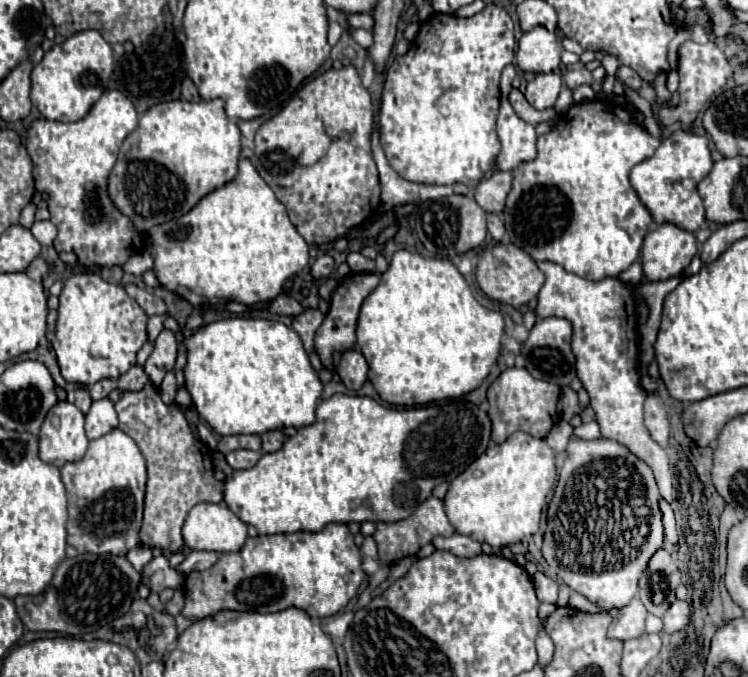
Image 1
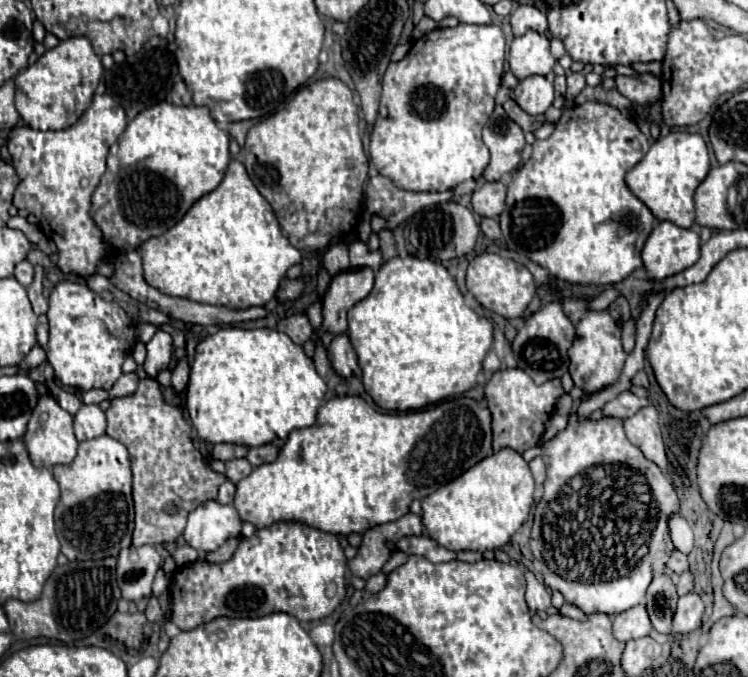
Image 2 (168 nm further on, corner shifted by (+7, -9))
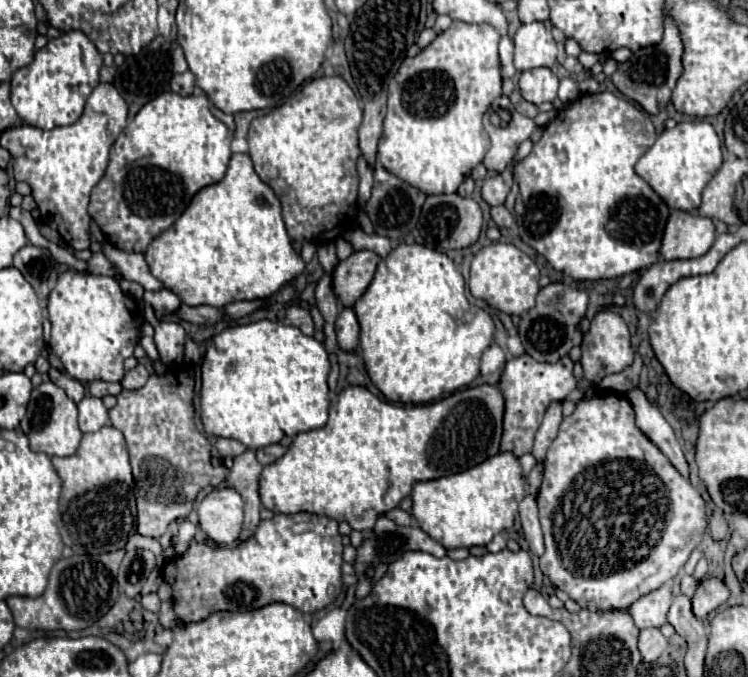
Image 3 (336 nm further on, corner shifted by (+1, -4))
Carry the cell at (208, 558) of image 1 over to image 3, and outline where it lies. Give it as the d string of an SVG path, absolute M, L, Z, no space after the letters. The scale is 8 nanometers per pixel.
M245 451L243 455L233 459L233 467L231 467L231 475L227 477L227 483L231 489L235 489L245 503L245 523L243 523L243 531L239 533L239 541L247 541L257 525L259 525L259 511L261 511L261 501L259 501L259 473L261 473L261 465L255 459L253 451Z

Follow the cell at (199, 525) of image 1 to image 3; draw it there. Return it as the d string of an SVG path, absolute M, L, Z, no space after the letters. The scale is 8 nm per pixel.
M233 489L209 493L199 505L199 527L217 543L235 545L243 527L243 501Z

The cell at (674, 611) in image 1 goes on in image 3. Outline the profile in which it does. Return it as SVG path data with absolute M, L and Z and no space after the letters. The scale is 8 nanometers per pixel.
M703 579L691 599L693 603L693 615L697 619L705 619L711 611L715 611L719 605L723 605L729 597L729 589L719 579Z

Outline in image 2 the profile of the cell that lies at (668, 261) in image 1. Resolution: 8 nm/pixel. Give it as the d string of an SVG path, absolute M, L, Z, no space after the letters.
M659 222L647 238L641 258L649 278L663 280L693 266L699 260L699 248L701 240L695 230Z

